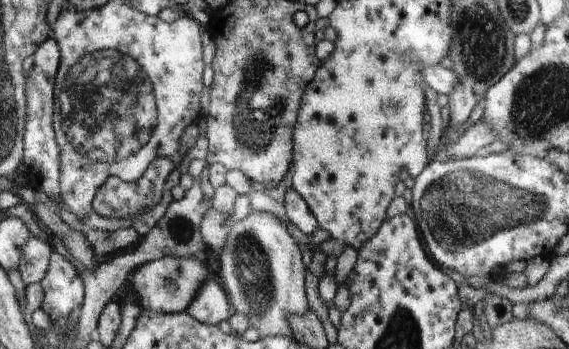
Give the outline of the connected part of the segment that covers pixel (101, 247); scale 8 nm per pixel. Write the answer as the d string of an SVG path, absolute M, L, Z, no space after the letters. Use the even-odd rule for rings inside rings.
M79 227L83 231L92 251L97 255L113 255L117 251L129 249L140 239L133 228L122 228L112 232L103 230L93 231L89 227Z

